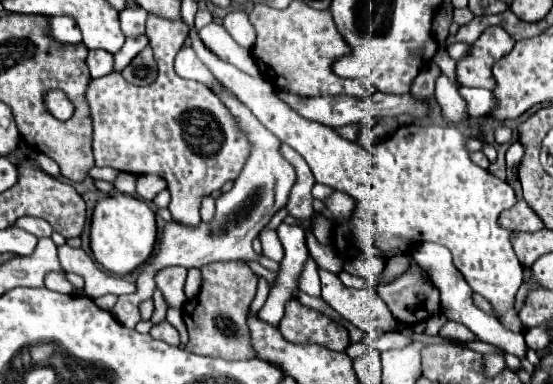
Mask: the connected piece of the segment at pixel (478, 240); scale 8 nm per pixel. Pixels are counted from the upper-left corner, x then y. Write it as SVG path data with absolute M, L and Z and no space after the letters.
M196 28L190 30L190 40L192 40L194 52L212 70L212 74L218 80L226 82L226 86L230 86L234 90L234 94L238 94L238 98L242 98L242 102L246 102L246 106L254 112L254 116L270 132L274 132L282 144L288 144L306 160L316 182L326 184L330 188L344 190L346 194L350 194L356 200L356 208L354 208L354 214L348 224L350 224L350 236L356 242L356 246L360 248L362 256L372 254L372 256L388 260L394 256L410 256L412 246L416 246L420 242L444 244L452 252L454 266L460 270L460 274L464 276L468 286L492 304L492 310L494 310L498 322L510 332L524 334L524 324L514 306L516 292L522 286L522 264L516 258L512 242L510 242L512 232L498 226L500 212L512 208L516 204L516 196L514 196L514 190L504 180L494 178L488 170L482 170L480 166L476 166L470 160L468 150L464 146L464 136L456 128L414 126L414 124L400 126L396 130L396 134L390 136L386 142L382 142L374 150L366 150L358 142L348 142L348 140L340 138L332 128L322 126L318 122L310 122L310 120L294 114L284 102L280 102L276 96L270 94L270 82L266 78L262 78L262 76L252 78L252 76L244 74L242 70L238 70L236 66L216 58L198 40Z

